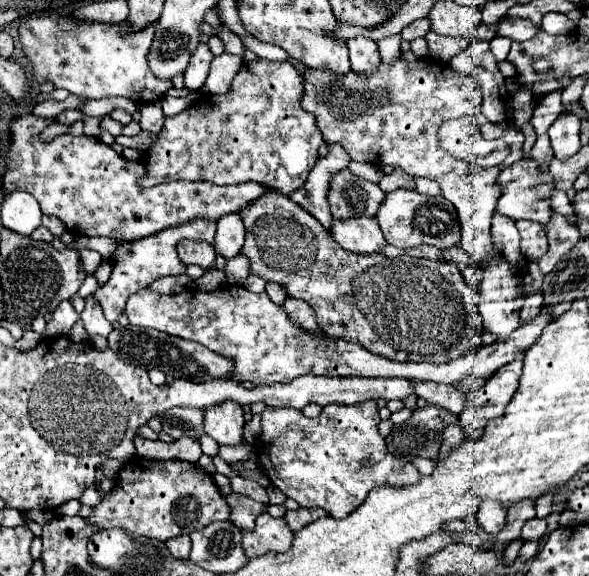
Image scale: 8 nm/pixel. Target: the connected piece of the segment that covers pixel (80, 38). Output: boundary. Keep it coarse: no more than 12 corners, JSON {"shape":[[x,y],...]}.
{"shape":[[46,16],[20,42],[40,84],[90,100],[160,100],[154,28]]}

